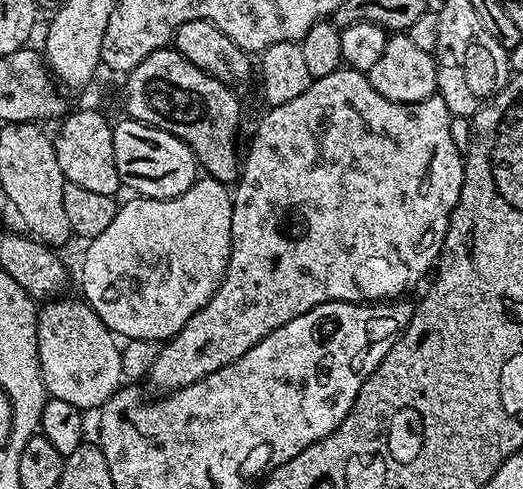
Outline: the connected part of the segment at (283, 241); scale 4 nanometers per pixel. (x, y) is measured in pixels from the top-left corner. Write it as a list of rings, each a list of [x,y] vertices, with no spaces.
[[[341,66],[334,70],[334,74],[315,77],[312,85],[302,90],[298,98],[273,104],[267,111],[252,136],[252,145],[248,148],[248,156],[246,152],[243,157],[240,178],[232,192],[232,249],[226,274],[210,302],[206,302],[206,306],[202,306],[198,314],[189,318],[182,330],[178,330],[178,334],[161,347],[164,349],[152,360],[152,384],[161,388],[161,393],[167,394],[178,388],[185,388],[214,374],[214,370],[222,370],[222,366],[242,358],[246,350],[278,330],[278,326],[286,326],[286,322],[306,314],[319,304],[328,304],[332,300],[379,302],[403,297],[427,272],[429,275],[433,271],[434,265],[440,259],[440,247],[444,245],[448,223],[464,181],[464,156],[455,148],[450,134],[453,114],[441,96],[437,94],[413,104],[390,102],[382,98],[378,90],[374,90],[365,73]]]

